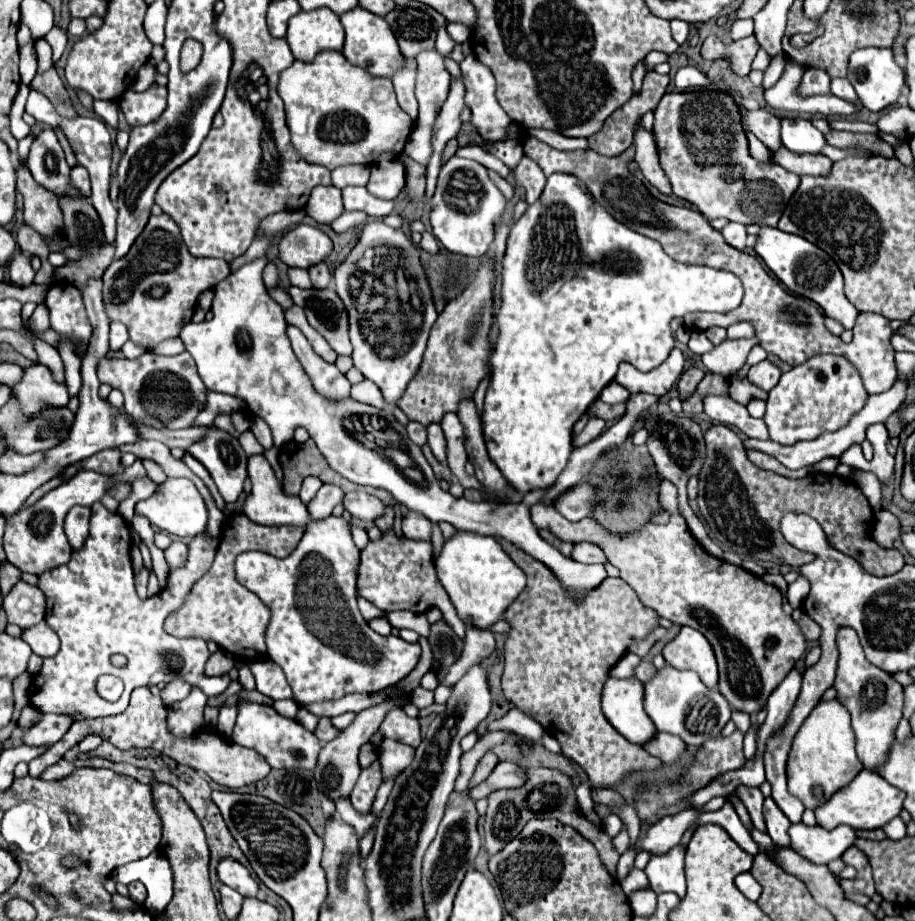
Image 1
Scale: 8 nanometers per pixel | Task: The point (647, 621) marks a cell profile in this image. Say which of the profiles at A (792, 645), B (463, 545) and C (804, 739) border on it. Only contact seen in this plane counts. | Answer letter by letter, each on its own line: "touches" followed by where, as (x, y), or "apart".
A: touches (638, 597)
B: touches (520, 568)
C: apart

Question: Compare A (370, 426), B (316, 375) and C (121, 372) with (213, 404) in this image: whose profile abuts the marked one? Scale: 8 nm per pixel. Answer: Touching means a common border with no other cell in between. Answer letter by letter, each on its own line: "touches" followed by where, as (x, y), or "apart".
A: touches (228, 396)
B: apart
C: touches (201, 408)

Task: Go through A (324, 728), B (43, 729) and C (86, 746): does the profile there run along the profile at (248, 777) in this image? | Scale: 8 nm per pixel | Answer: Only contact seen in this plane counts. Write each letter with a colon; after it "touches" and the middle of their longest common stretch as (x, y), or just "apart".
A: apart
B: touches (63, 735)
C: touches (91, 734)

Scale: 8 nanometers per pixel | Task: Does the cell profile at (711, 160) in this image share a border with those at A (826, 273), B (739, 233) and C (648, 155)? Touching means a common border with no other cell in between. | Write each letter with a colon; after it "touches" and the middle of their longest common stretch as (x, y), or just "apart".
A: touches (769, 225)
B: touches (738, 222)
C: touches (662, 169)

